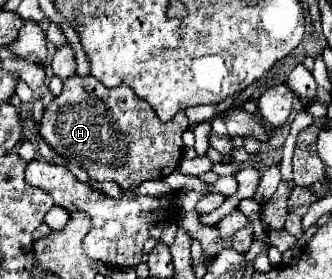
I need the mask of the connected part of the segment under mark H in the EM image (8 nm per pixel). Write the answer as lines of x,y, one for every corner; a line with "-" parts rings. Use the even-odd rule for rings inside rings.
71,76
63,82
63,90
59,96
43,112
43,120
39,122
39,136
65,160
81,164
89,178
97,182
117,182
123,190
131,188
129,176
137,176
139,184
145,180
167,178
173,174
183,158
183,142
181,134
189,128
187,116
179,112
173,120
161,122
151,106
141,98
131,94
129,86
105,88
99,80
91,76
-
99,148
127,148
125,158
117,158
115,162
105,162
103,152

